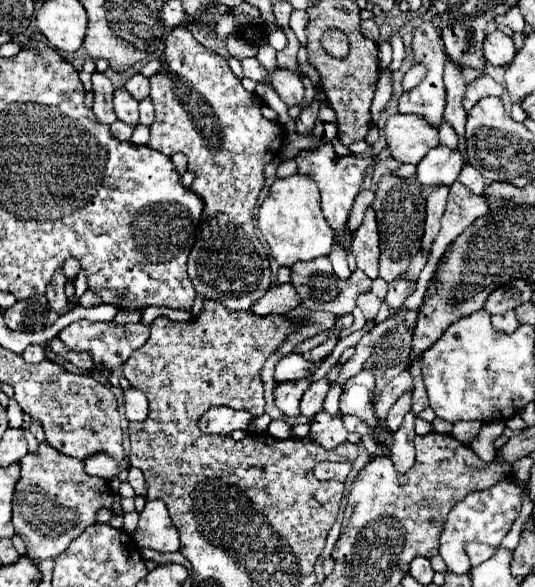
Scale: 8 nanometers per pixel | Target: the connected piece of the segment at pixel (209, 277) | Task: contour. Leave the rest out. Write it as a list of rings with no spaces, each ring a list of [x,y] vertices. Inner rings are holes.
[[[185,27],[175,29],[167,37],[161,61],[167,63],[167,69],[151,77],[151,101],[155,105],[155,123],[151,125],[149,147],[163,155],[185,153],[189,159],[189,171],[195,171],[197,175],[191,189],[205,201],[197,241],[187,261],[189,277],[195,285],[195,291],[203,293],[207,299],[213,299],[231,311],[249,311],[251,305],[259,301],[271,287],[271,269],[267,253],[255,237],[253,211],[257,207],[259,193],[265,185],[265,161],[271,163],[277,157],[283,141],[283,127],[275,125],[275,121],[267,121],[265,117],[261,117],[261,103],[257,95],[245,91],[227,61],[221,55],[199,45],[193,35],[187,33]]]

